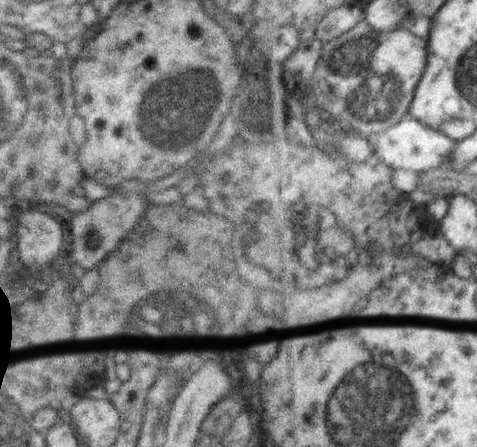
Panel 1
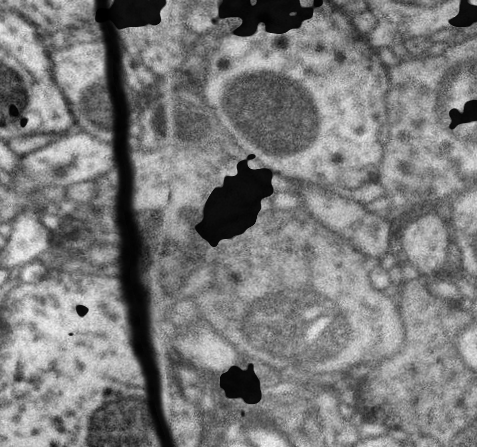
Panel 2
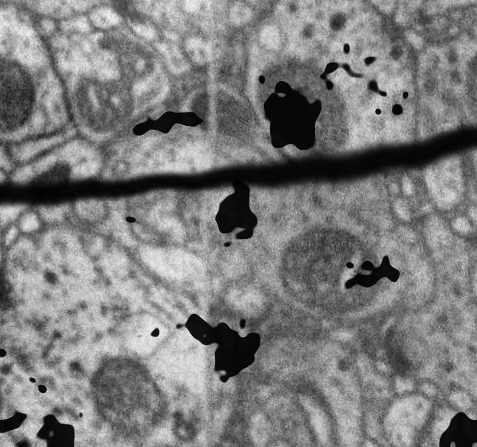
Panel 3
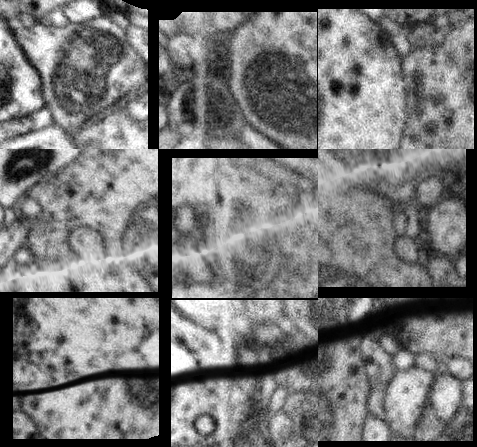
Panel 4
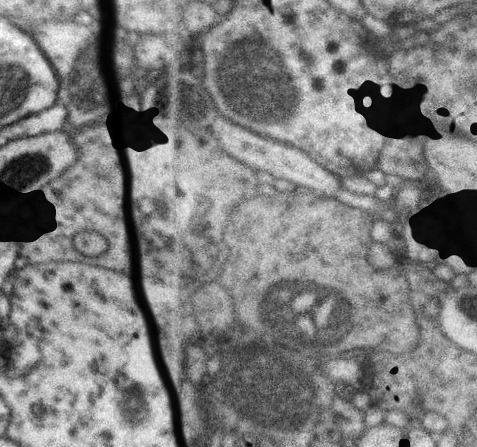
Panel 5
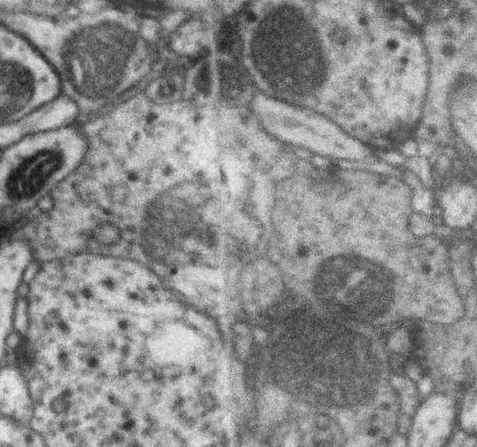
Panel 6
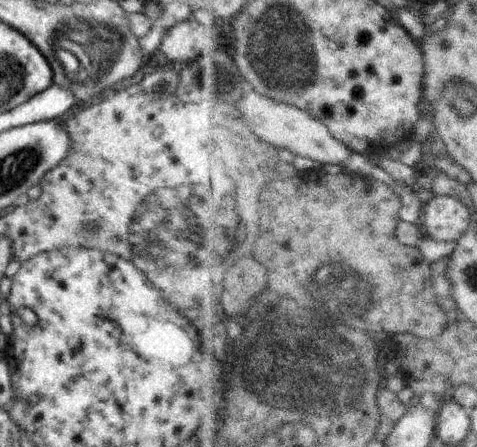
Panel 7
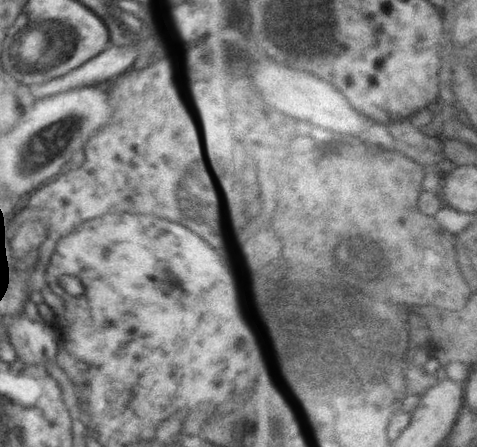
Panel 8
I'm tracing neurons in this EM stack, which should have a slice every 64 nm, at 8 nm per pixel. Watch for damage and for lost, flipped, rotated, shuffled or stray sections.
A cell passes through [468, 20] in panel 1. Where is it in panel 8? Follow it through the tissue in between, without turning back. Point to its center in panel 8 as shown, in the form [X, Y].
[54, 37]

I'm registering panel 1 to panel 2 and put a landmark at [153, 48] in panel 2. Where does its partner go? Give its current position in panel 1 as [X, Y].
[285, 31]

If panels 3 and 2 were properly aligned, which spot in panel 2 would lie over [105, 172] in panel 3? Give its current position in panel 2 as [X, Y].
[107, 169]

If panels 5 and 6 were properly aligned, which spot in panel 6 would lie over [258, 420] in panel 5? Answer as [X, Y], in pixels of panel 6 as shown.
[312, 396]

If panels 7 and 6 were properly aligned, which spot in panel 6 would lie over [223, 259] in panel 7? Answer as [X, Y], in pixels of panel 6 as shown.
[238, 258]

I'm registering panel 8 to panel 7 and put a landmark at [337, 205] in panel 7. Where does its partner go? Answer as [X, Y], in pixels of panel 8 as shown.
[358, 177]

